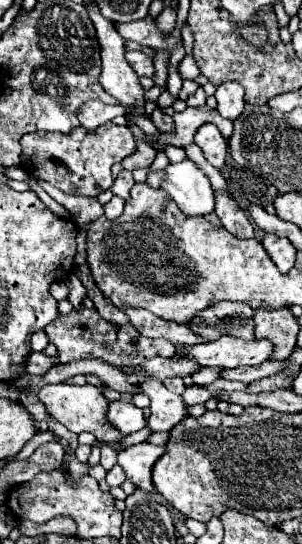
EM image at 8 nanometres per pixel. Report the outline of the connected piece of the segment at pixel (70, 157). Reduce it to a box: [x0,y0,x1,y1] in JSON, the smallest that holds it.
[21,122,135,196]

